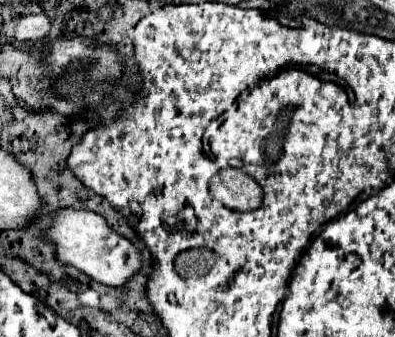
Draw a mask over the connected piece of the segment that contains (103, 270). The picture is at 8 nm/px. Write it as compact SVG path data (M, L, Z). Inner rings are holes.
M63 209L53 217L51 227L45 231L45 237L55 241L57 251L55 257L61 263L73 265L79 271L83 271L85 275L89 275L91 279L103 283L103 285L111 285L111 287L121 287L127 281L131 281L131 277L135 273L141 271L143 267L143 255L141 251L123 235L119 235L115 229L111 229L105 221L103 215L95 213L95 211L87 211L87 209Z

